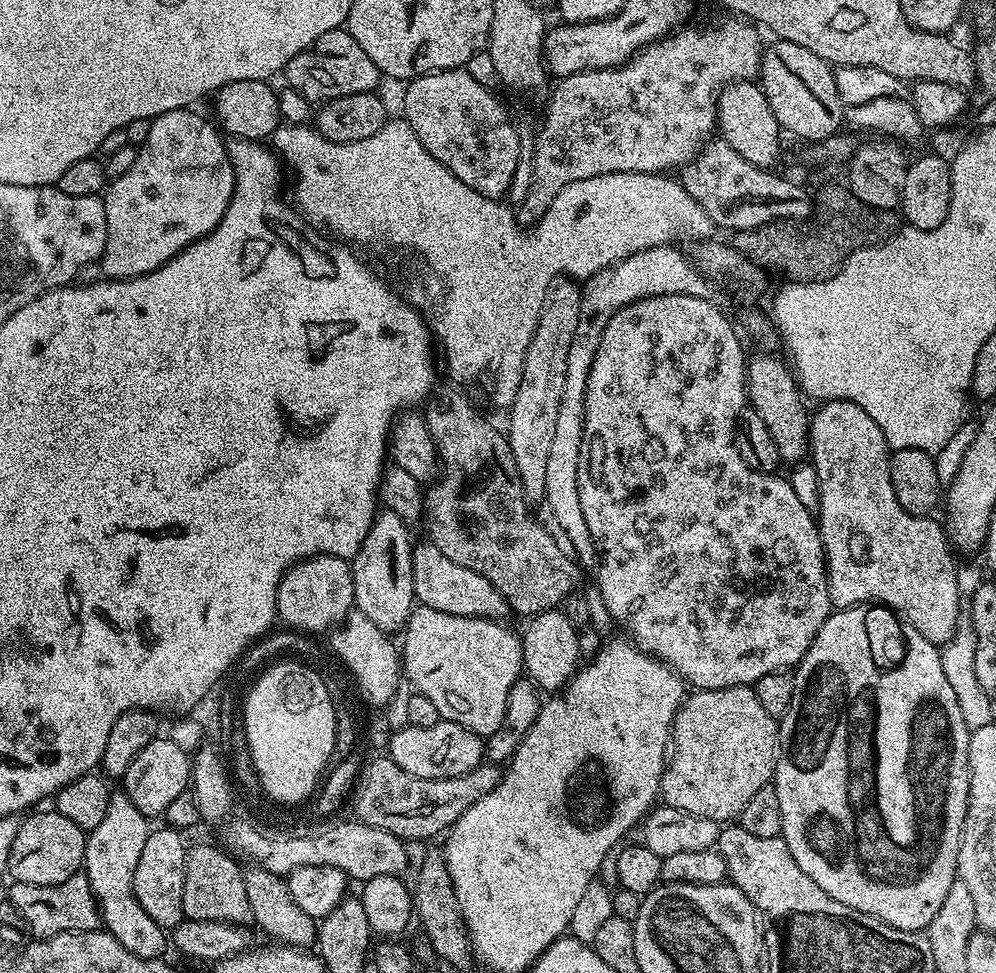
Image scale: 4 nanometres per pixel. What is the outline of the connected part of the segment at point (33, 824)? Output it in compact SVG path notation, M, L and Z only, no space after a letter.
M55 810L33 811L20 820L18 834L14 834L14 846L10 846L10 862L7 875L18 884L30 886L54 886L77 875L84 866L86 833L70 818L62 818Z

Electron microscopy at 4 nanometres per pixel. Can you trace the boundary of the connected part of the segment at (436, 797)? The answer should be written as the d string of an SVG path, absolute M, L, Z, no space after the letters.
M387 754L371 760L360 769L354 784L355 819L366 826L386 830L405 842L428 840L440 831L441 835L456 824L478 798L486 798L486 794L498 786L502 775L499 763L482 762L466 774L458 774L458 778L414 778Z

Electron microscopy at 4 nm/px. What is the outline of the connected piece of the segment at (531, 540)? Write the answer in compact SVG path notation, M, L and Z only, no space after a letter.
M444 388L439 392L440 389L427 401L426 407L422 412L424 424L430 432L430 438L434 438L434 446L438 457L438 475L431 487L424 493L424 515L422 520L425 525L428 523L427 539L450 561L486 578L494 586L495 590L502 594L502 598L506 598L509 609L513 613L517 612L518 615L524 616L523 618L531 618L537 616L540 612L551 612L559 609L563 605L565 598L581 587L580 576L582 576L582 572L577 565L577 561L573 557L562 554L562 550L558 550L558 545L554 543L554 538L550 538L550 534L546 534L544 525L540 523L534 512L532 516L530 510L532 508L524 497L522 480L519 478L518 467L514 464L514 455L511 454L507 435L501 429L499 432L462 393L455 392L452 388Z

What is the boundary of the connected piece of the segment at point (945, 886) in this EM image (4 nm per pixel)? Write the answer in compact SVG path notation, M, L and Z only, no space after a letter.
M873 602L870 604L855 604L852 608L833 610L826 618L826 622L822 622L822 630L818 630L818 634L814 634L814 642L810 642L810 650L806 650L806 654L794 669L793 697L790 698L789 708L778 724L778 755L776 757L774 787L778 794L778 807L782 809L782 830L780 835L784 837L786 846L790 846L790 854L794 854L794 862L798 862L798 866L802 866L802 871L809 878L814 878L814 882L818 882L818 886L822 886L822 890L826 890L826 894L830 894L830 898L842 902L842 906L850 906L854 910L862 910L862 914L870 914L898 930L918 932L927 929L929 922L934 918L934 914L938 914L938 909L942 906L947 892L950 891L950 886L958 879L956 863L960 853L960 835L964 829L964 819L968 809L969 735L970 729L968 729L966 721L962 718L962 710L958 706L958 698L954 698L954 690L950 687L950 682L946 678L946 670L942 670L940 648L937 645L931 644L926 638L922 638L922 634L918 634L918 630L914 630L914 626L910 626L905 620L897 616L887 604Z

